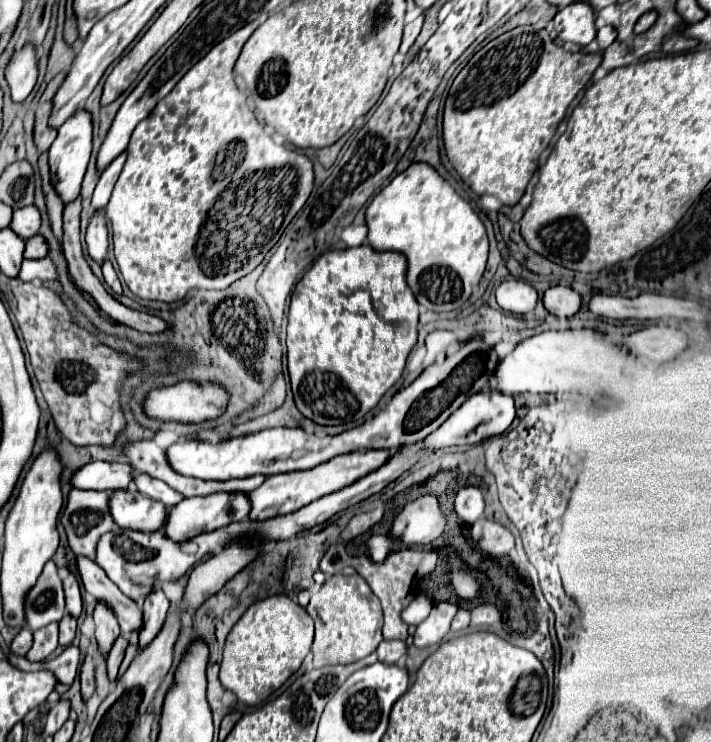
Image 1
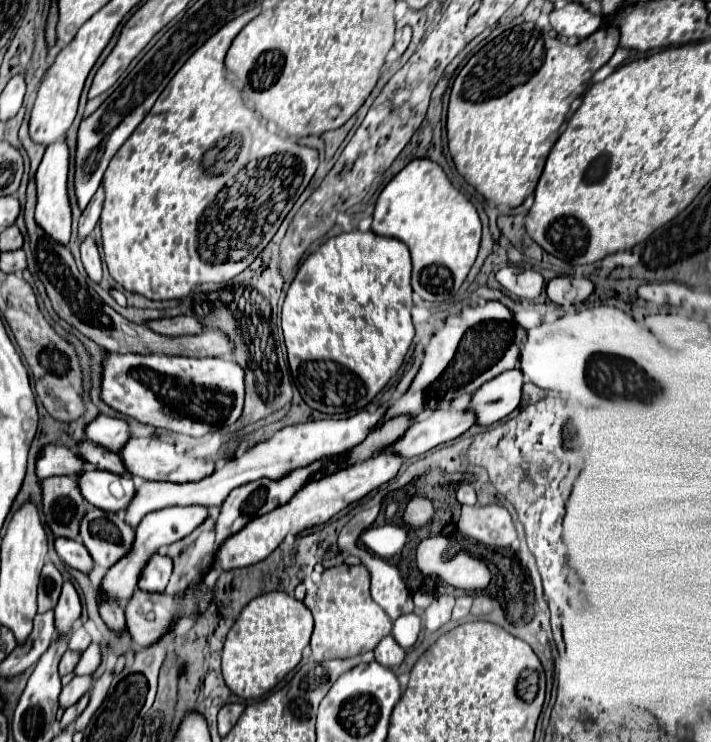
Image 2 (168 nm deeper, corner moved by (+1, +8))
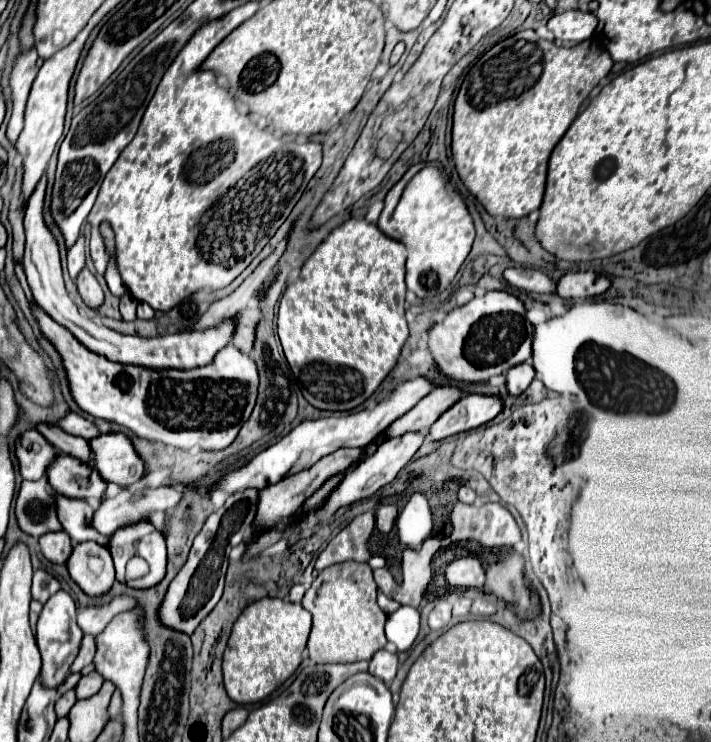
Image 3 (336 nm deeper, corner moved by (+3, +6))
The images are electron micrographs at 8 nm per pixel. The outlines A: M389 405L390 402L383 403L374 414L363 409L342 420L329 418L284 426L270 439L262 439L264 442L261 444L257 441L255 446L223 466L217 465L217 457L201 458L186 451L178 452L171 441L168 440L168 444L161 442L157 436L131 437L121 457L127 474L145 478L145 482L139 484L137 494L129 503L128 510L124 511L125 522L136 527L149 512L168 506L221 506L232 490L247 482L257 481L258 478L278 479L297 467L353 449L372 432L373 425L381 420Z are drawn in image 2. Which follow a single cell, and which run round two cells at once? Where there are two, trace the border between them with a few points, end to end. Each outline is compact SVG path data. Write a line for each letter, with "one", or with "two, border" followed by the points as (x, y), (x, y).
A: two, border (219, 466), (209, 476), (202, 477), (197, 481), (174, 482), (145, 479)

